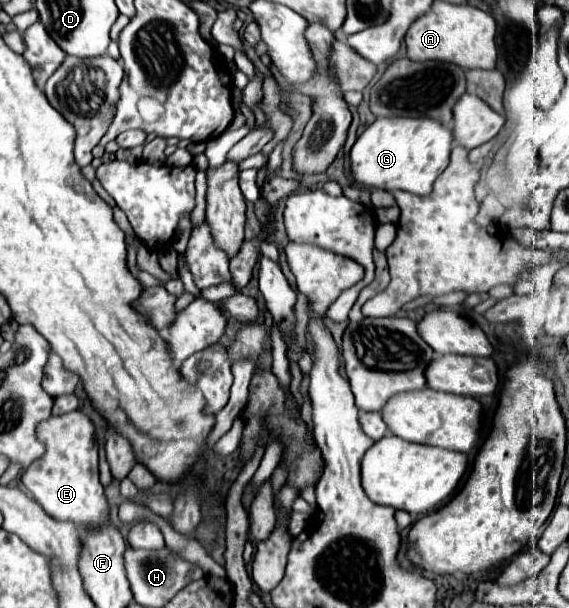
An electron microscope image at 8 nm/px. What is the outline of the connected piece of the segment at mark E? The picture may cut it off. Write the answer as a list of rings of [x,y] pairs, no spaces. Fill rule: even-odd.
[[[79,410],[49,416],[37,426],[37,440],[45,444],[45,454],[21,472],[21,484],[47,510],[47,514],[57,520],[71,520],[81,528],[105,522],[109,504],[105,490],[99,484],[99,456],[97,448],[93,448],[95,428],[91,420]]]

